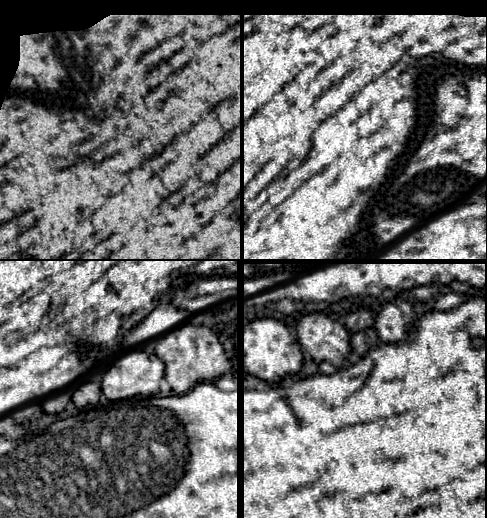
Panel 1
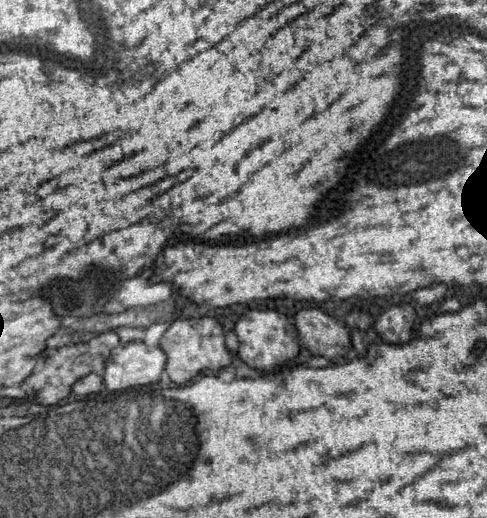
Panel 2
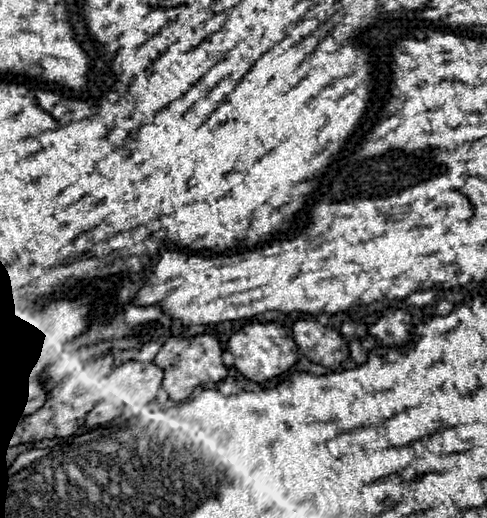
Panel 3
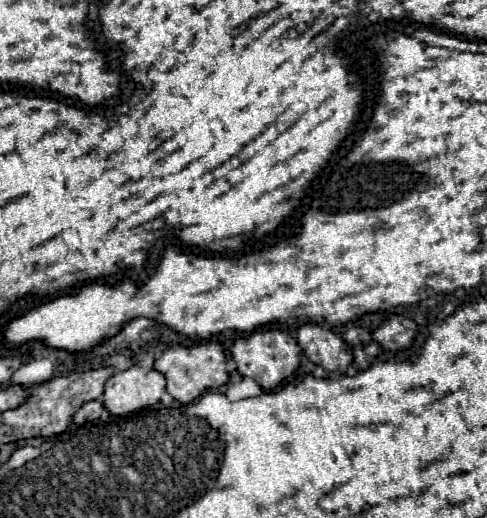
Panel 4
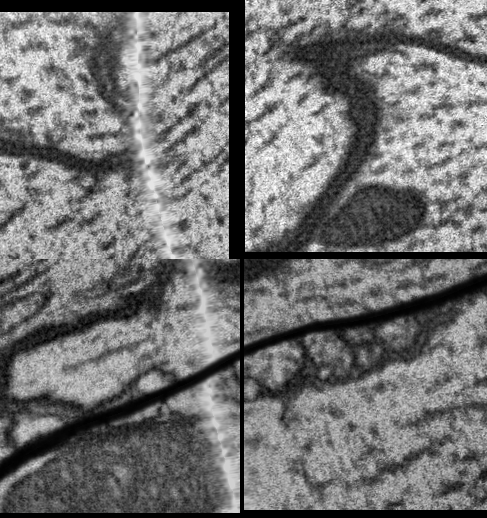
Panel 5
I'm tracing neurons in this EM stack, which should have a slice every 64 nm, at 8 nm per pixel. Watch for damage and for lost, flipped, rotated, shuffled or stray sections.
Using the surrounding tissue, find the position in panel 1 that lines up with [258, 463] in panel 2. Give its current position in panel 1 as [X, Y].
[264, 474]

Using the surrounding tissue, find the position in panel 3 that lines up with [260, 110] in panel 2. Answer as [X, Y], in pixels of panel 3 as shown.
[248, 122]

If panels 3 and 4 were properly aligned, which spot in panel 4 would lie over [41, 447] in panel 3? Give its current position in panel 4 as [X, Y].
[34, 443]

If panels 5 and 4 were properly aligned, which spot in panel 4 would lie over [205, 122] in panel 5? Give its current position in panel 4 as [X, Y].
[208, 82]

